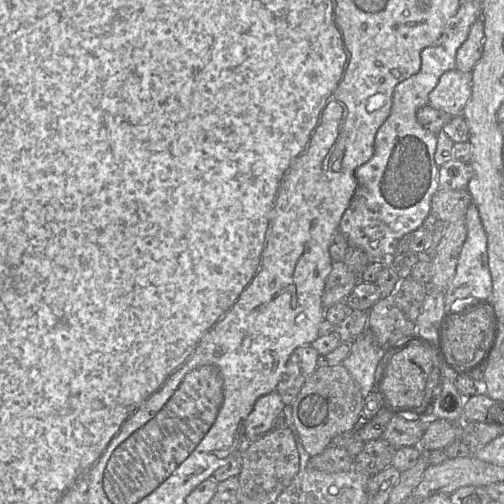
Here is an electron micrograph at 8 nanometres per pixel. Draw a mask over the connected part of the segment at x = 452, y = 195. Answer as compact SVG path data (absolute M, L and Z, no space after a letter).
M439 188L431 200L430 213L447 224L464 218L471 203L472 197L466 188Z

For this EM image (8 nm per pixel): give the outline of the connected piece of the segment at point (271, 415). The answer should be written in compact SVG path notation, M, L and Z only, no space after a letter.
M276 391L258 398L246 420L245 435L248 443L273 429L274 420L284 407L285 404Z

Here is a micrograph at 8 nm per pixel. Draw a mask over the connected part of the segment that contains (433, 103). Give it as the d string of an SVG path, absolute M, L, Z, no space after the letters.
M454 68L440 77L437 85L429 94L428 105L452 117L462 115L471 92L471 73L464 73Z

